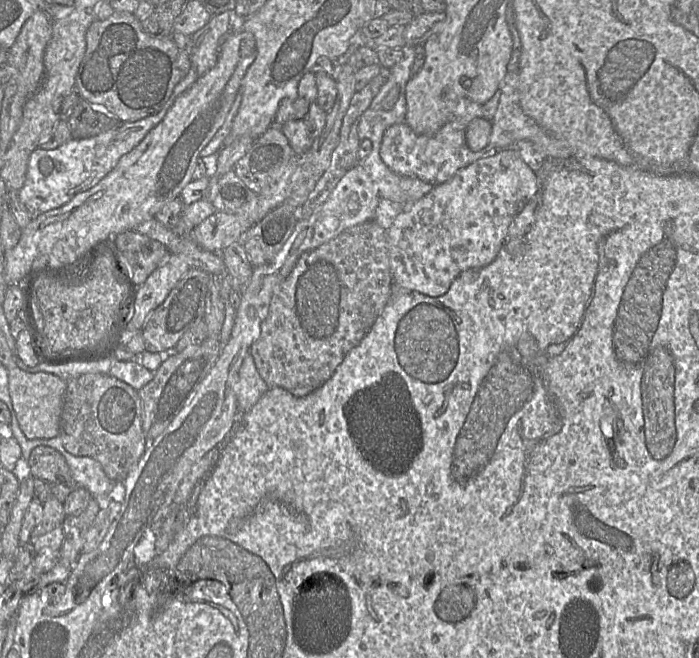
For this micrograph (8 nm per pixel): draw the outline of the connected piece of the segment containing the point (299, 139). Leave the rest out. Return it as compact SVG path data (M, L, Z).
M314 101L303 118L290 119L280 127L296 155L303 155L311 147L325 126L326 115L327 112Z

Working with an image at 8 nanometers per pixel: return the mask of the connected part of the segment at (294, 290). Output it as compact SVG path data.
M369 220L349 227L332 240L302 254L291 273L275 287L269 304L268 314L261 323L260 335L249 350L259 374L268 387L283 388L296 397L306 396L321 387L332 377L348 352L356 347L371 330L390 298L392 282L386 230L379 226L375 220Z

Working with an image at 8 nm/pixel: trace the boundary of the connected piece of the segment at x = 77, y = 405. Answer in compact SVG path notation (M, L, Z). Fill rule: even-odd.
M207 336L200 345L192 345L169 355L155 371L153 379L138 391L127 383L102 373L86 372L67 380L58 435L63 447L74 456L92 457L101 464L111 480L123 481L143 455L147 440L158 437L181 408L191 401L200 383L214 366L222 348L219 339Z

